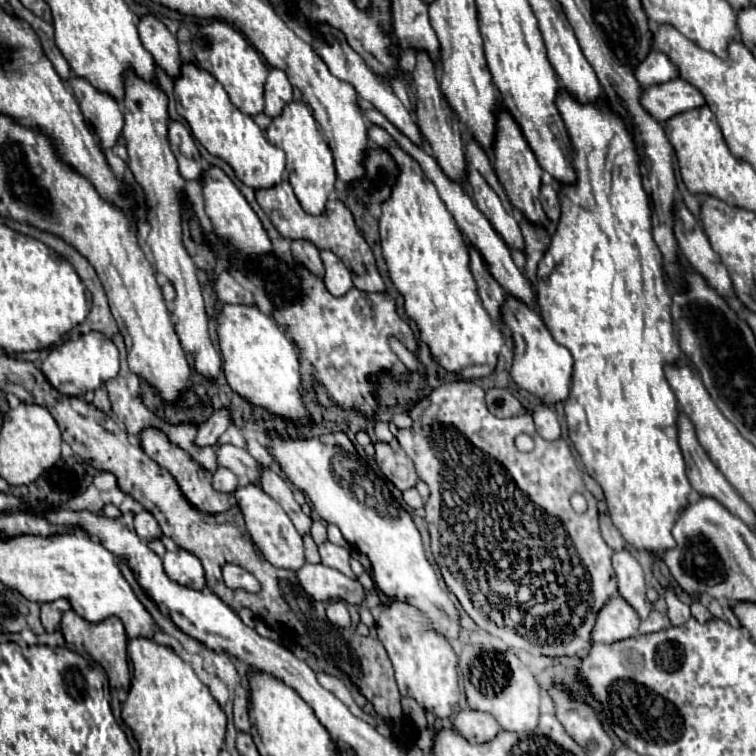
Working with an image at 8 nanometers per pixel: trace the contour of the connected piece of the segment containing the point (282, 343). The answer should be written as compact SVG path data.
M222 305L218 317L216 317L216 331L218 331L218 341L222 349L222 359L224 359L224 375L230 383L230 387L246 397L248 401L270 409L270 413L280 415L284 419L290 419L298 425L308 423L308 413L302 403L302 393L298 391L300 387L300 363L298 363L298 351L290 343L290 339L284 335L284 331L258 307L254 305Z

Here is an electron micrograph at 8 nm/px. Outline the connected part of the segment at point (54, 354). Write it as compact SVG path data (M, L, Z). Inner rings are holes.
M90 331L76 341L66 341L64 345L52 349L42 361L42 371L54 389L62 391L64 395L82 397L86 391L96 389L104 381L118 375L118 349L106 335Z

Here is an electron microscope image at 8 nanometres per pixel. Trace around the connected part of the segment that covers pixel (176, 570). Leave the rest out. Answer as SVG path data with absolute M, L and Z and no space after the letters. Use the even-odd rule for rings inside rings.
M180 547L174 549L174 551L166 551L162 561L164 561L164 571L176 583L199 591L204 588L204 569L202 569L202 563L190 551L180 549Z

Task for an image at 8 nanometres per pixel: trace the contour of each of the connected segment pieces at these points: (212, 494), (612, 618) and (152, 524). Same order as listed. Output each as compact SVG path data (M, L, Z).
M146 427L146 429L142 429L142 433L140 433L140 447L144 449L144 453L146 453L152 461L156 461L160 467L164 467L164 469L168 469L168 471L172 473L172 477L176 479L176 483L178 483L182 495L186 497L186 501L188 501L190 505L194 505L200 513L216 515L216 513L224 513L224 511L228 511L228 509L232 507L232 503L230 503L232 495L230 495L230 493L216 491L216 489L212 487L212 473L206 471L198 461L194 461L194 459L192 459L186 451L182 451L178 445L174 445L174 443L168 439L168 435L166 435L164 431L160 431L160 429L156 429L156 427Z
M616 595L606 603L606 607L598 613L592 641L600 643L616 643L622 639L636 637L640 631L640 617L626 599Z
M144 509L134 515L134 529L136 529L136 533L138 533L140 539L146 539L146 537L148 537L148 539L154 539L154 537L160 535L158 521L154 519L152 513L148 513L148 511L144 511Z

